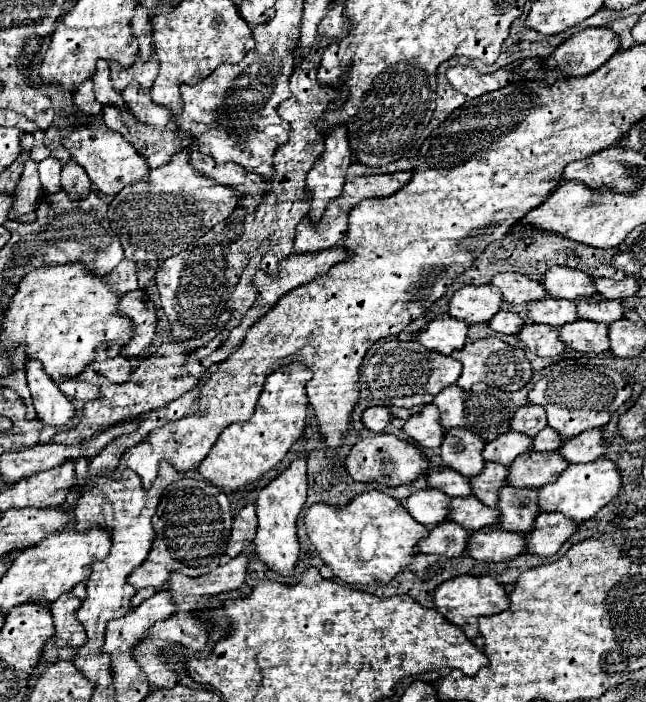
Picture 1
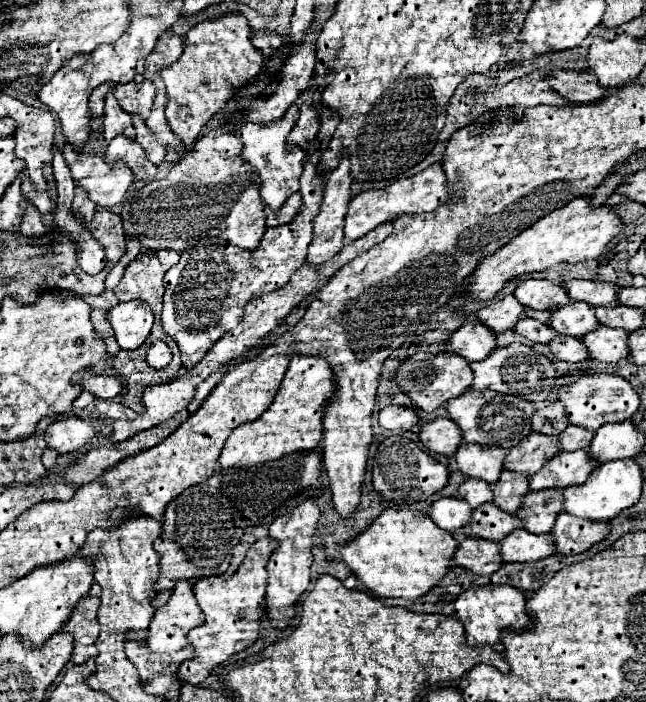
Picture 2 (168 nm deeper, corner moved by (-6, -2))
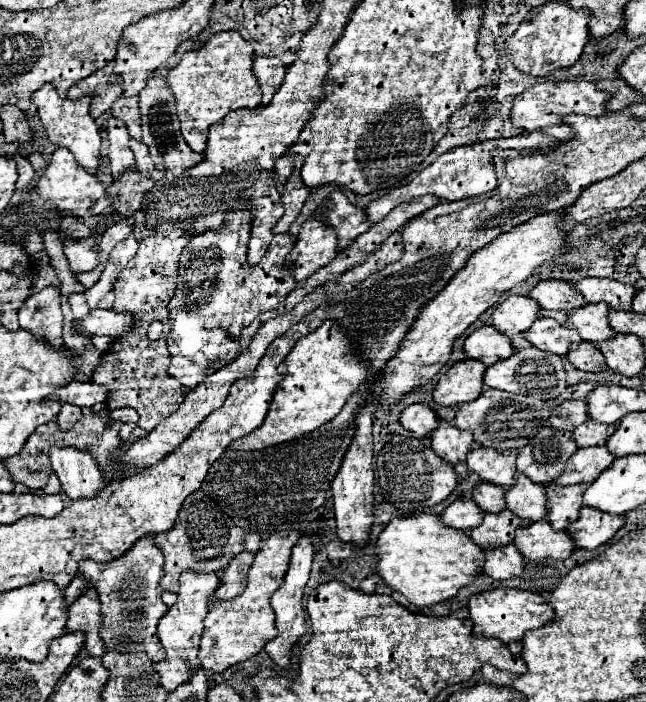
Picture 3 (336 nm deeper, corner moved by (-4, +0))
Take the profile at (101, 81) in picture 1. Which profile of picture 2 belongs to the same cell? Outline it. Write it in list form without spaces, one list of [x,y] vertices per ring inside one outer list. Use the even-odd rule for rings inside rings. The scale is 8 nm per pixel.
[[[113,87],[109,89],[109,97],[105,97],[105,123],[103,123],[103,135],[107,141],[111,141],[115,135],[123,133],[127,137],[133,137],[133,123],[131,115],[121,109],[113,95]]]

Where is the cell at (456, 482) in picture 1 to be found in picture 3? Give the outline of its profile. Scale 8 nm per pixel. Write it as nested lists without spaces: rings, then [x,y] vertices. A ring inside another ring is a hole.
[[[479,483],[475,485],[475,493],[473,493],[473,501],[487,513],[497,513],[505,509],[503,503],[503,487],[495,485],[495,483]]]

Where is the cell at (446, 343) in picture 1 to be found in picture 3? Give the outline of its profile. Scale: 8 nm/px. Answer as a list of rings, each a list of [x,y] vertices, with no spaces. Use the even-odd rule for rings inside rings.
[[[481,327],[465,339],[465,355],[487,365],[509,359],[513,353],[511,339],[495,327]]]

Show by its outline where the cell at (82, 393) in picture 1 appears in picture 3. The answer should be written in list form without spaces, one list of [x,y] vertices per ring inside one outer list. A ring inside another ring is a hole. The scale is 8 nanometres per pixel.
[[[115,409],[111,411],[111,419],[115,421],[121,421],[121,423],[137,423],[139,421],[139,415],[135,409]]]

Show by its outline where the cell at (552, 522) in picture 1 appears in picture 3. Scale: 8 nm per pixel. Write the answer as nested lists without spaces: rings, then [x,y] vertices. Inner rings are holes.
[[[583,507],[579,519],[567,527],[579,549],[597,549],[607,543],[621,527],[625,525],[625,517],[607,515],[605,511],[595,511],[591,507]]]

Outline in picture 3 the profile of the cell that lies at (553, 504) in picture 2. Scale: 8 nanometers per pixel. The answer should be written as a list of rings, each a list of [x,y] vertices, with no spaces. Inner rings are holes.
[[[547,485],[547,507],[549,507],[549,521],[553,529],[567,529],[569,523],[573,523],[579,515],[579,509],[583,507],[583,491],[587,485],[571,485],[571,487],[559,487],[559,485]]]

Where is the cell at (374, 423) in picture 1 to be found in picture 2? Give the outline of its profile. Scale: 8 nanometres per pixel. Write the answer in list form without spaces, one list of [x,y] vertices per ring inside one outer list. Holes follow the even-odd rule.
[[[389,405],[379,413],[379,425],[389,431],[409,431],[413,425],[417,425],[417,415],[411,407],[397,407]]]

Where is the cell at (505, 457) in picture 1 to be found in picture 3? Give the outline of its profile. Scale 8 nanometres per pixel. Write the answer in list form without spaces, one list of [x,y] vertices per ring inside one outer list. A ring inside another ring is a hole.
[[[541,427],[539,435],[519,451],[517,471],[533,483],[549,485],[563,473],[563,463],[579,449],[569,431]]]

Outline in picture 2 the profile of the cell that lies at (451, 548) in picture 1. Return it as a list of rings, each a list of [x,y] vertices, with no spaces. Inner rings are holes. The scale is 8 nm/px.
[[[463,537],[457,543],[457,549],[451,561],[453,565],[461,565],[479,575],[489,575],[497,571],[503,563],[499,555],[499,545],[495,541],[471,539],[471,537]]]

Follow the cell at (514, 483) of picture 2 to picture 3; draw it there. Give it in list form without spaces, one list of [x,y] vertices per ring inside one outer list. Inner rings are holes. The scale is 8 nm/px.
[[[517,473],[517,483],[505,491],[507,509],[521,519],[539,521],[547,515],[547,495],[543,485],[531,483],[525,475]]]

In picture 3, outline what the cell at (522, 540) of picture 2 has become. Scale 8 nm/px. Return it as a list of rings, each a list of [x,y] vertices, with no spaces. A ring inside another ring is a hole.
[[[543,517],[517,531],[515,547],[527,561],[567,559],[573,553],[575,543],[571,535],[567,531],[555,531],[549,525],[551,523],[547,523],[547,517]]]

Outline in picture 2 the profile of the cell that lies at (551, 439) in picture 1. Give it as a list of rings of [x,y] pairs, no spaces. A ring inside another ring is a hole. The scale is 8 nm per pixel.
[[[569,425],[563,433],[559,433],[559,445],[561,451],[577,451],[577,449],[587,449],[591,439],[593,439],[593,431]]]

